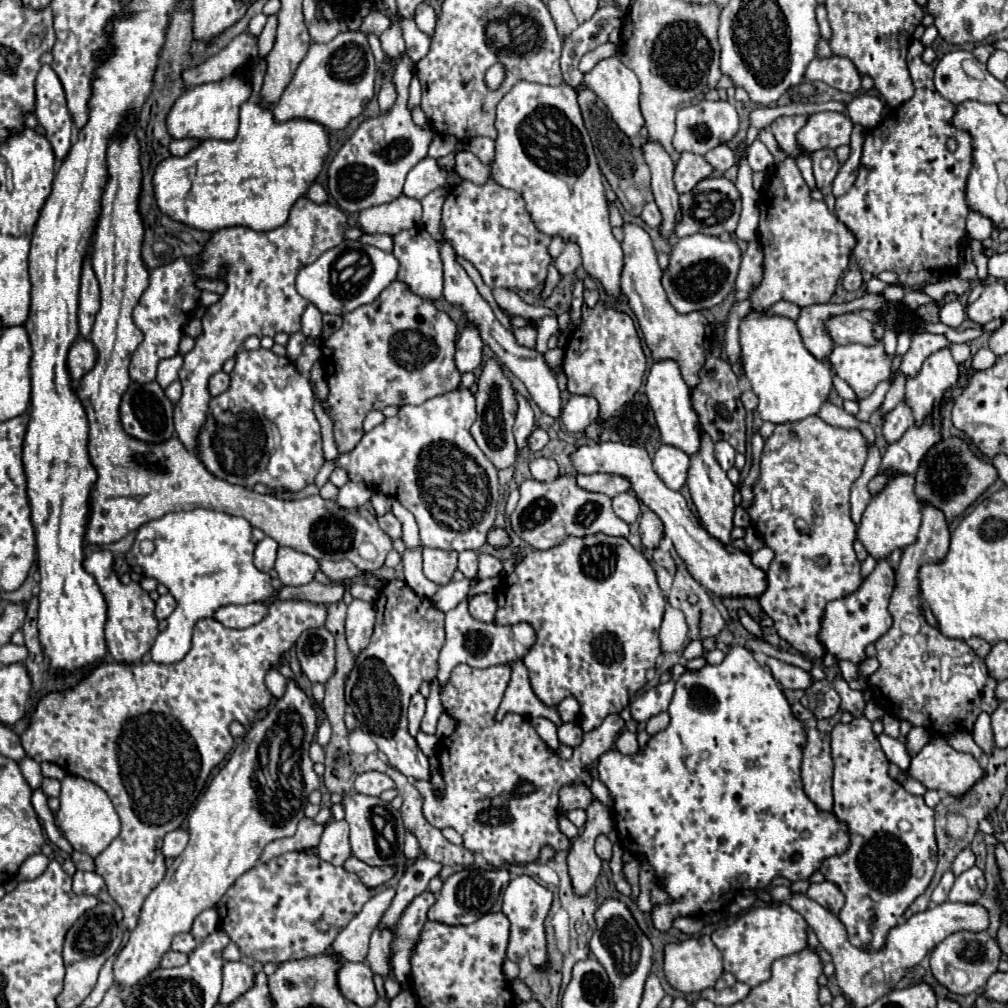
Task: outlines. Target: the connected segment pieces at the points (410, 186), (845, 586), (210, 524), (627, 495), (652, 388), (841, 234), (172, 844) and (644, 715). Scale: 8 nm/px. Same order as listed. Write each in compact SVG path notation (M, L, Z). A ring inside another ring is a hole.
M428 156L428 158L420 160L408 172L408 178L406 178L406 184L404 184L404 194L422 200L426 194L448 186L450 174L452 174L452 170L442 168L434 158Z
M808 416L800 422L778 424L772 436L766 438L764 452L760 456L760 476L752 488L754 500L748 506L748 514L752 518L754 530L758 530L762 540L774 550L774 560L770 562L770 568L766 572L768 588L758 602L762 610L774 620L774 628L780 638L812 660L824 656L824 646L818 640L824 606L830 600L854 594L862 584L860 562L852 548L856 538L856 526L850 520L850 488L862 474L866 450L866 438L860 434L860 430L834 428L818 416ZM774 486L786 488L786 494L782 496L782 510L774 510L770 502L770 492ZM816 556L828 558L826 568L814 566Z
M196 508L188 512L170 512L158 520L146 522L138 534L132 550L126 554L128 564L134 562L144 570L144 576L156 578L176 598L178 606L168 618L168 628L158 634L150 654L158 664L172 664L188 654L192 628L198 620L210 618L212 612L226 604L266 602L274 594L272 578L258 570L252 562L254 542L248 520L216 510ZM152 540L154 552L144 556L140 542Z
M624 492L624 494L614 496L612 504L614 504L616 516L620 516L626 524L632 524L640 514L640 502L634 492Z
M658 360L652 364L650 374L646 378L646 396L648 402L654 410L658 428L660 428L660 438L664 444L672 444L680 450L684 450L688 456L700 452L700 428L698 428L698 416L690 406L690 396L688 396L688 386L680 374L680 366L676 360Z
M780 116L770 124L778 148L786 152L786 160L778 162L768 178L768 186L760 192L760 246L764 250L764 278L754 290L752 306L766 310L780 300L788 300L800 308L830 302L838 282L848 268L856 236L828 210L824 202L810 196L796 158L804 152L796 140L808 116Z
M174 830L174 832L168 832L166 838L164 838L164 846L162 846L162 854L166 858L176 858L180 852L184 852L188 844L188 830Z
M668 680L664 684L658 684L656 688L650 688L644 696L638 696L630 704L632 718L636 722L648 722L652 716L668 710L672 696L674 696L674 680Z

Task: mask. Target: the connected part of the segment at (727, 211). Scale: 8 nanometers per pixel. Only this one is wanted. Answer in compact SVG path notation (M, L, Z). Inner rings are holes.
M724 176L704 178L702 182L698 182L698 186L692 192L686 192L680 196L676 236L684 238L696 232L710 234L710 236L722 236L724 232L732 234L738 226L738 218L740 218L740 194L736 186Z

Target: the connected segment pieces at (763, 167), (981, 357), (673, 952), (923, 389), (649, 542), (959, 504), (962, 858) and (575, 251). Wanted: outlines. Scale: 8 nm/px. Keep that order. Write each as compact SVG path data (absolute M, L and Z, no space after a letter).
M756 138L752 142L746 156L748 156L748 164L754 172L766 172L768 168L774 166L774 156L770 154L770 150L766 148L766 144L760 138Z
M982 348L982 350L978 350L978 352L972 356L972 370L974 370L974 372L986 370L986 368L990 368L994 362L996 362L996 354L994 354L990 348Z
M700 936L700 938L688 938L680 944L668 944L664 948L664 974L668 982L680 990L680 992L702 992L704 988L714 988L716 980L722 976L722 954L720 950L712 944L710 936Z
M942 348L930 354L922 370L908 378L906 382L906 402L914 412L916 424L920 424L928 414L936 416L934 404L946 394L960 374L960 366L954 362L950 348Z
M646 510L640 518L640 538L642 538L644 548L656 550L662 536L664 536L664 524L652 510Z
M946 438L946 440L940 440L932 450L928 450L928 454L924 456L924 460L920 462L920 468L916 472L916 494L922 502L930 502L934 504L936 508L940 508L946 516L948 516L948 522L952 522L958 514L962 514L980 494L984 494L984 490L998 478L996 474L996 468L984 460L984 458L978 458L970 448L968 448L968 442L962 440L962 438Z
M964 848L958 856L956 856L956 860L952 862L952 872L956 874L956 876L960 876L964 870L968 870L968 868L972 868L974 866L974 852L970 850L970 848Z
M566 242L562 254L554 260L554 266L560 270L560 274L572 274L580 264L582 264L582 256L576 242Z

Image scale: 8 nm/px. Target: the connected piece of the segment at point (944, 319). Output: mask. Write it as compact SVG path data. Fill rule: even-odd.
M958 298L942 306L942 310L940 310L940 322L942 324L956 328L958 324L962 324L962 320L964 320L964 306L960 304Z

